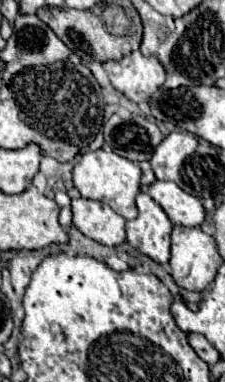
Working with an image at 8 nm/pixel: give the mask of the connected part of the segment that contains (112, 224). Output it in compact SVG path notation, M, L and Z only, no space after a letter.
M75 198L71 200L71 212L73 224L81 234L105 246L117 246L125 242L125 218L113 212L109 206L97 200Z

